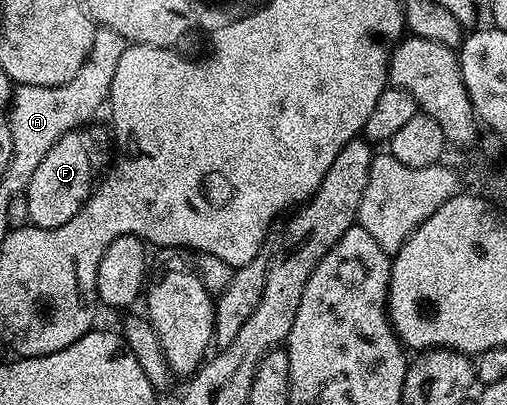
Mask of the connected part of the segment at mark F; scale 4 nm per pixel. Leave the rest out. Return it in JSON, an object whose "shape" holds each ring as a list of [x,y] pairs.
{"shape":[[[83,130],[67,131],[56,141],[54,146],[51,147],[49,154],[45,154],[45,158],[41,158],[41,166],[37,166],[37,170],[33,170],[32,180],[28,182],[27,215],[30,223],[37,228],[56,228],[57,226],[65,226],[65,222],[69,222],[69,218],[73,218],[82,210],[92,191],[91,148],[87,145],[87,136],[83,133]]]}

